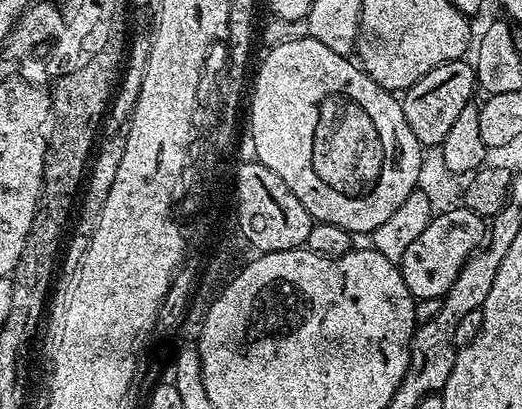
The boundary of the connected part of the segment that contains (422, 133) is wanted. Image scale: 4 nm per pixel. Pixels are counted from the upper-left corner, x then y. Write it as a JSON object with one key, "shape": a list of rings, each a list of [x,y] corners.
{"shape":[[[466,58],[454,59],[448,63],[437,65],[425,73],[415,84],[402,92],[401,102],[405,121],[409,121],[409,129],[413,129],[413,137],[424,148],[438,148],[445,141],[445,133],[461,117],[461,109],[472,102],[471,95],[477,91],[477,80],[475,78],[475,68]]]}

